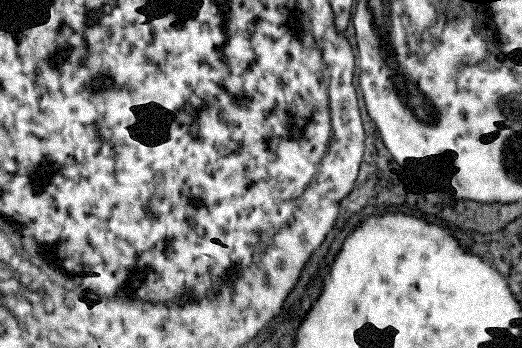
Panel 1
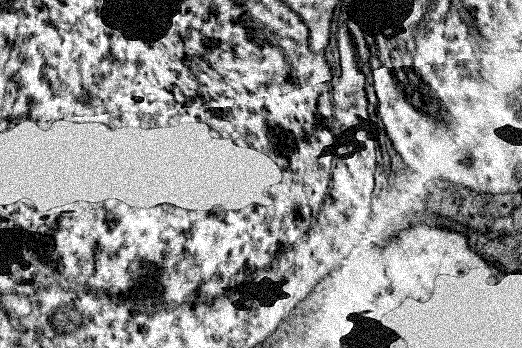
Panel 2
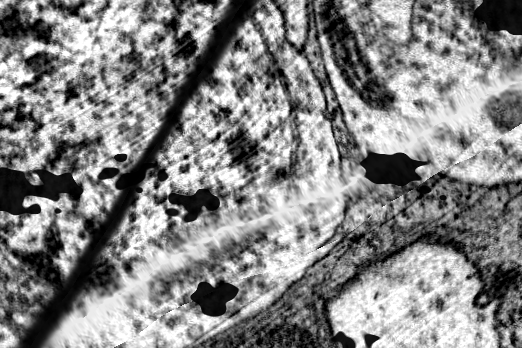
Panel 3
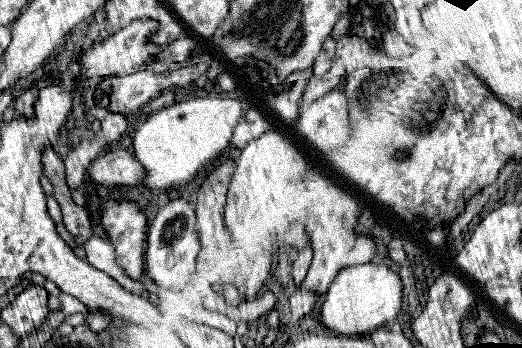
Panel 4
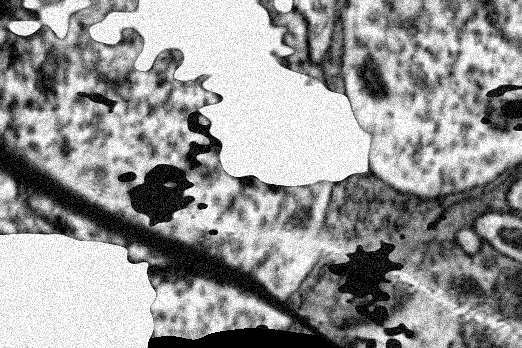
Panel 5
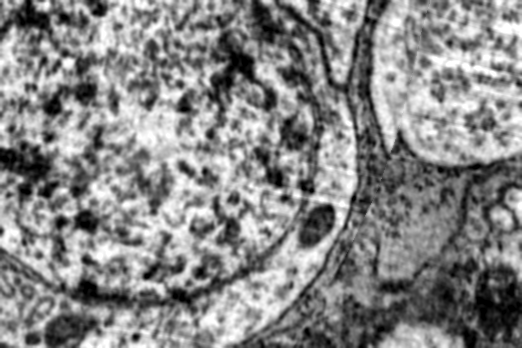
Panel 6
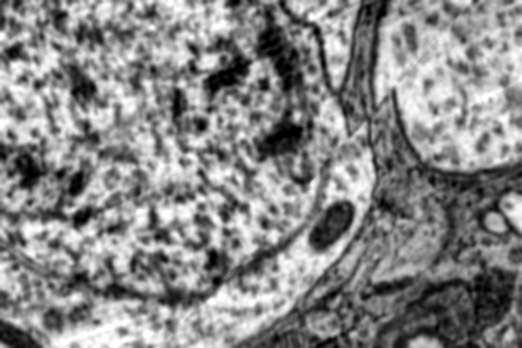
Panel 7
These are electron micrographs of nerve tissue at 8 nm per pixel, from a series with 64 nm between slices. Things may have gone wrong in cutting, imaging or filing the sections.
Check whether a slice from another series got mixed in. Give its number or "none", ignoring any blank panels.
4

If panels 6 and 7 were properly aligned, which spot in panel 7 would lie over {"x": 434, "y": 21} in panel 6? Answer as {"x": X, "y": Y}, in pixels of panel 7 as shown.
{"x": 413, "y": 25}

